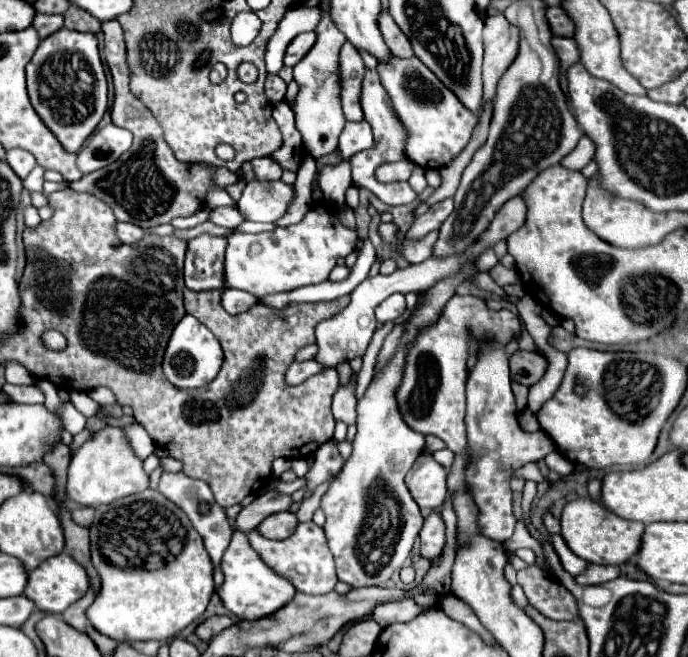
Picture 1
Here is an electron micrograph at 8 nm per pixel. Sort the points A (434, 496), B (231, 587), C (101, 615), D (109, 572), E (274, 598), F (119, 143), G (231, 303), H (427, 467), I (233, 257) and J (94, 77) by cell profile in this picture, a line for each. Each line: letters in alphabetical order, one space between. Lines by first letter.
A H
B E
C D
F
G
I
J

